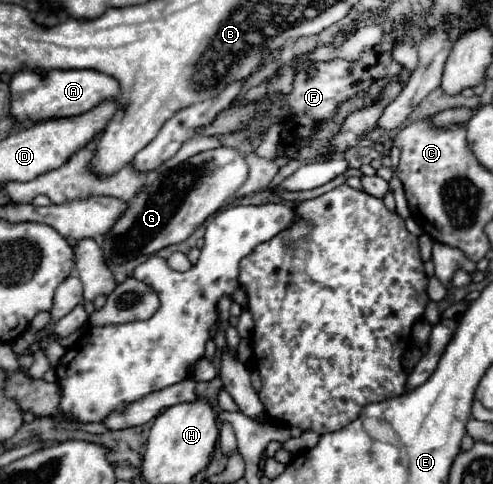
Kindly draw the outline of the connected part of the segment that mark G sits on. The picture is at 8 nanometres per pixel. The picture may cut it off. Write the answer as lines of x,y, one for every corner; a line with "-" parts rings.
233,147
201,151
185,163
165,169
157,181
135,195
129,209
103,239
103,253
111,265
131,261
139,255
151,255
167,245
185,241
207,217
219,211
245,183
249,167
245,155

